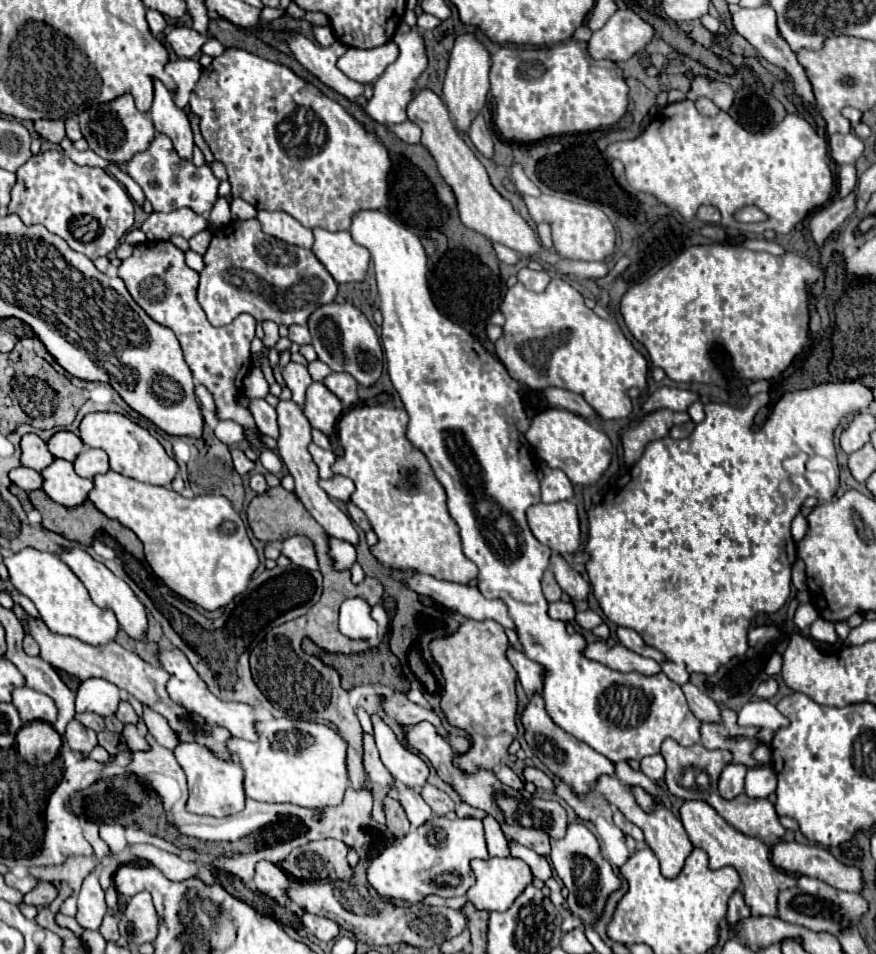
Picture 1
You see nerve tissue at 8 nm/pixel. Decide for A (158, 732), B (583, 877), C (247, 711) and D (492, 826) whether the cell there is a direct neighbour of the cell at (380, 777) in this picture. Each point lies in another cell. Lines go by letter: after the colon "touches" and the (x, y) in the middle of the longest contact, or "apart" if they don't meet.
A: apart
B: apart
C: apart
D: apart

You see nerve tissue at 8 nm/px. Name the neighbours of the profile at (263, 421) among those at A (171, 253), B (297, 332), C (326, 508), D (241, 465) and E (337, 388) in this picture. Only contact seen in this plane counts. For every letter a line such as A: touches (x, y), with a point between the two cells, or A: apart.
A: touches (254, 419)
B: apart
C: touches (277, 422)
D: apart
E: apart

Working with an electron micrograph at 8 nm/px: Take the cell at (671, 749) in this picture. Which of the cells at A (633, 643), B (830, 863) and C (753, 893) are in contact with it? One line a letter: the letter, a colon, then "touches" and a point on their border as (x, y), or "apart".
A: apart
B: apart
C: touches (694, 799)

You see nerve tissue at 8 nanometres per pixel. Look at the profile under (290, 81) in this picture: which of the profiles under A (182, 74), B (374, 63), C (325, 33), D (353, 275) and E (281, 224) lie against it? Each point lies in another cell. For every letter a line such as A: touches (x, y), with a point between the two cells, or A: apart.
A: touches (194, 85)
B: apart
C: apart
D: touches (329, 230)
E: touches (289, 215)

